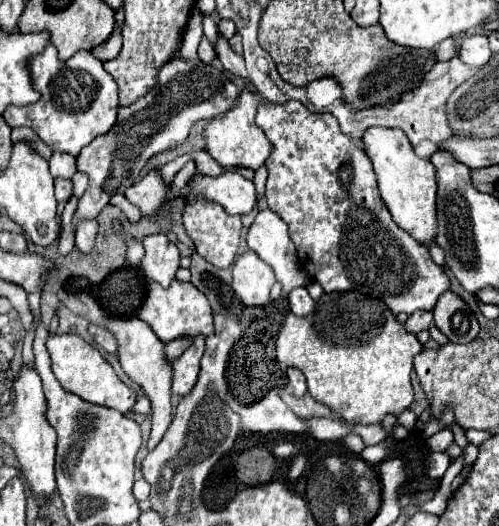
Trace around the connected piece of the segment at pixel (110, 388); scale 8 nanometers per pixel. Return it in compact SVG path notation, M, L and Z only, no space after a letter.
M77 333L51 335L47 339L47 351L51 355L51 369L65 391L69 391L93 405L105 405L105 407L117 409L121 413L131 411L131 407L135 403L135 393L117 377L117 373L105 361L105 357L93 345L89 345L83 337L79 337Z

